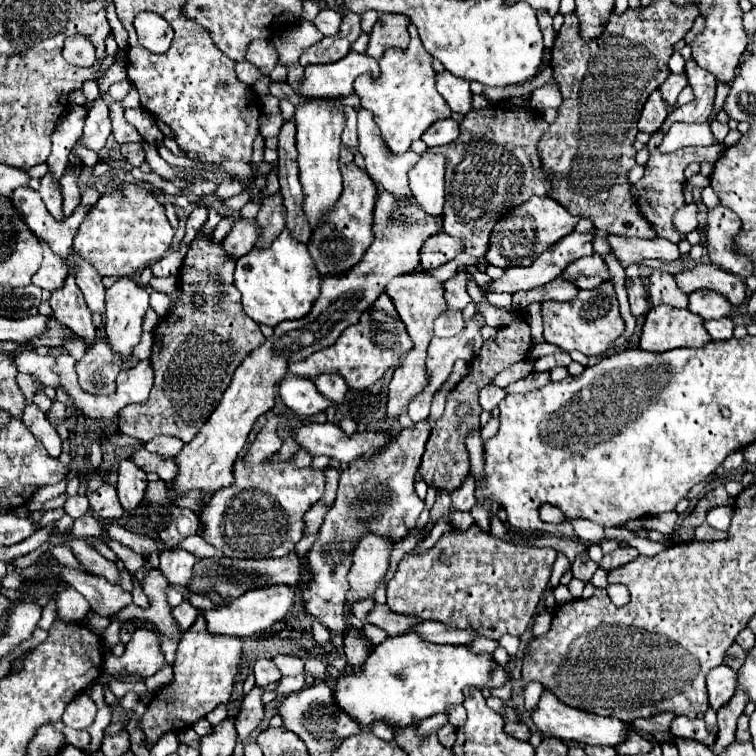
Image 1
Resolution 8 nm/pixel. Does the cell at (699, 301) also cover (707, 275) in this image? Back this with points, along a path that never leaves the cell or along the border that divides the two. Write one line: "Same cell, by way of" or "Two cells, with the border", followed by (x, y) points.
Two cells, with the border (689, 295), (693, 291), (711, 290), (725, 296), (728, 302), (735, 308)

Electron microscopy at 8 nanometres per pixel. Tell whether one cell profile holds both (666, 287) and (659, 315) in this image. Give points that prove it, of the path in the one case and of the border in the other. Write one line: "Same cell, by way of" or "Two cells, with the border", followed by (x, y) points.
Two cells, with the border (652, 306), (670, 305), (675, 306), (676, 308), (687, 309)

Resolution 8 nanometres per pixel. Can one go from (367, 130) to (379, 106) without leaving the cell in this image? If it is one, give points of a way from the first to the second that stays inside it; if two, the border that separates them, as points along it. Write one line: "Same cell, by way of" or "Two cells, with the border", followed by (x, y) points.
Two cells, with the border (359, 108), (372, 112), (374, 122), (379, 126), (382, 140), (389, 153), (400, 155), (405, 154), (410, 149)

